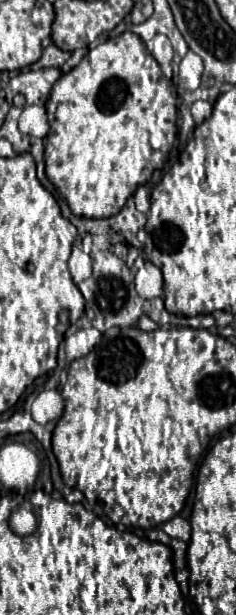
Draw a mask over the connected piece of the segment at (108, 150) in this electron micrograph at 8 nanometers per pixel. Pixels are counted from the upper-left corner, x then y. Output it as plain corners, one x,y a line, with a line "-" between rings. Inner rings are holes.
124,32
124,34
116,36
116,38
106,40
104,44
98,44
96,48
92,48
82,58
80,66
72,68
64,76
60,76
60,80
56,80
56,84
52,86
52,94
50,94
48,102
46,102
48,120
50,120
50,132
46,136
46,154
44,154
44,160
46,160
46,176
64,194
70,210
76,216
84,216
84,218
108,218
108,216
114,216
116,212
120,212
120,208
136,192
138,186
150,182
152,172
162,168
177,137
178,127
176,120
178,120
178,110
176,100
176,93
172,90
172,82
162,74
158,62
148,54
148,50
146,50
144,42
140,40
140,36
136,36
132,32

